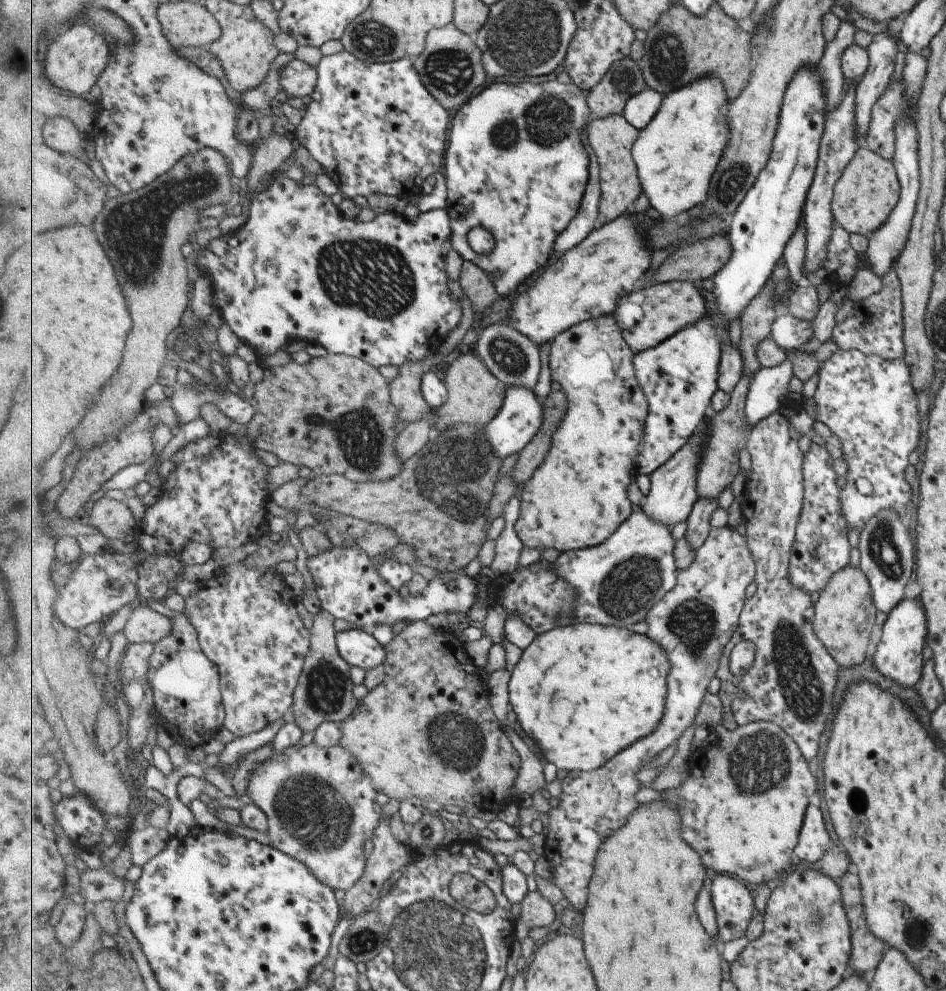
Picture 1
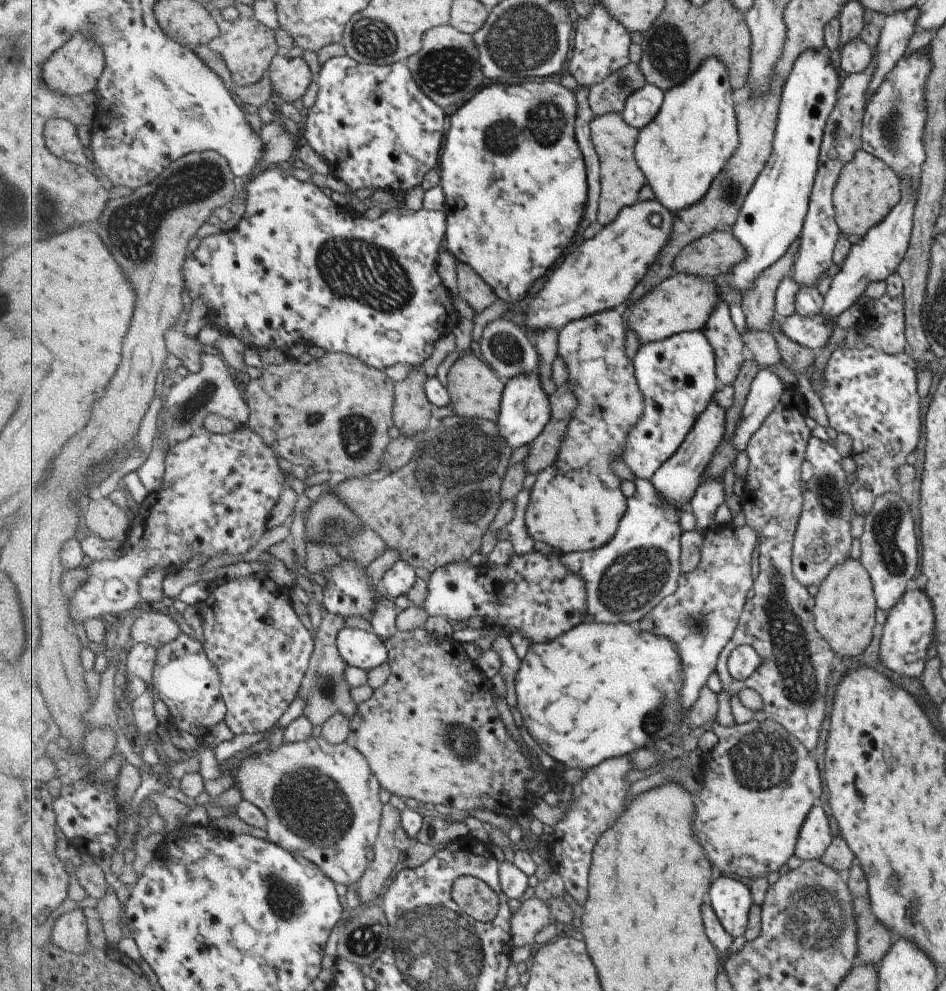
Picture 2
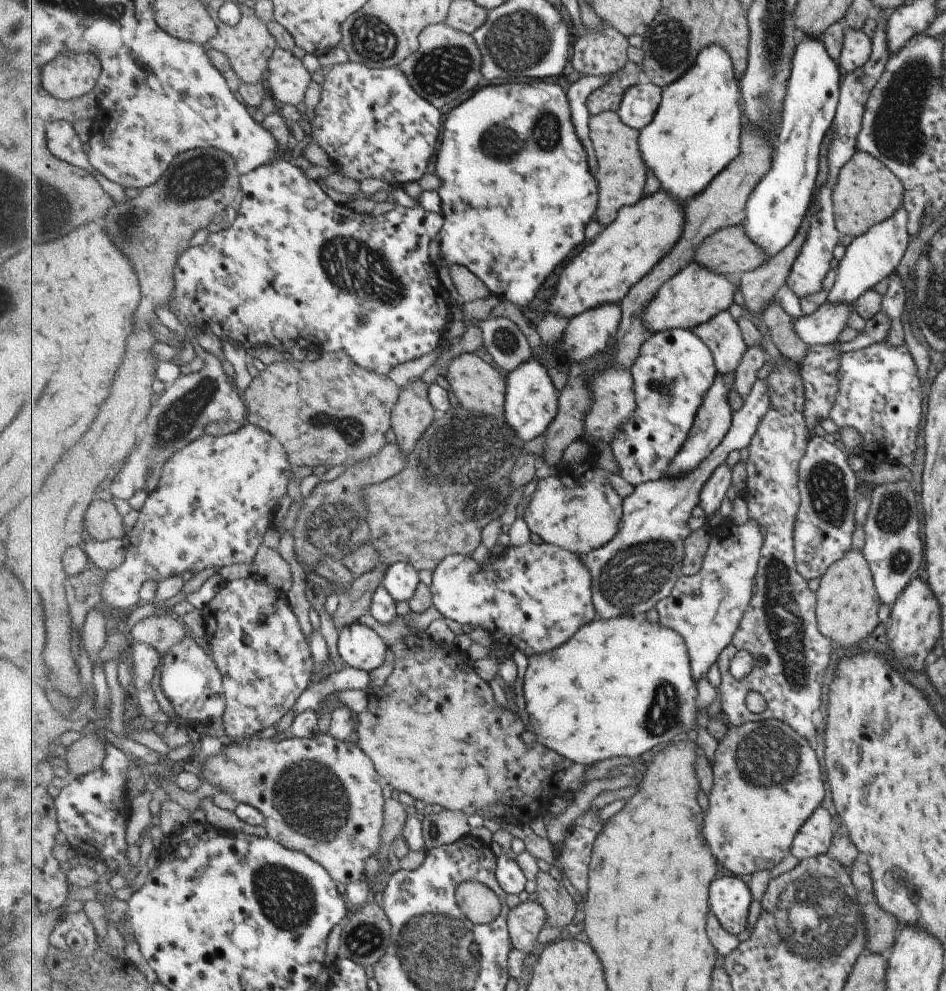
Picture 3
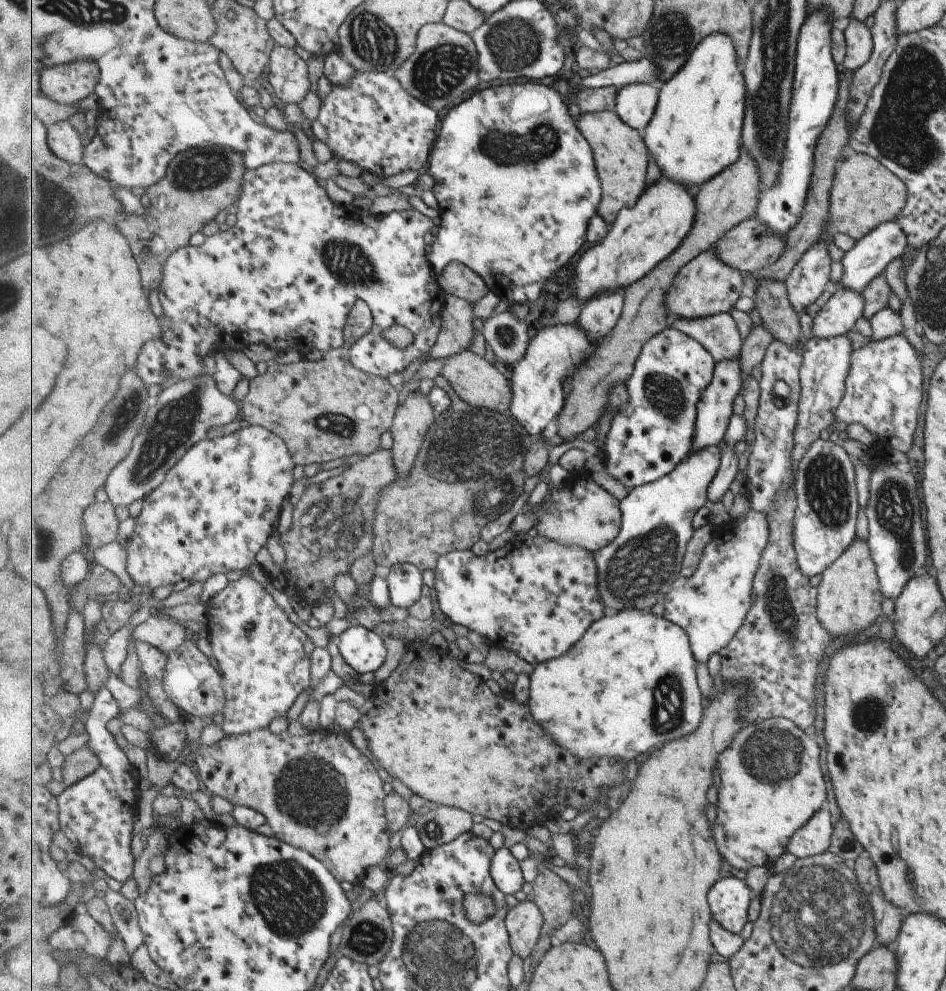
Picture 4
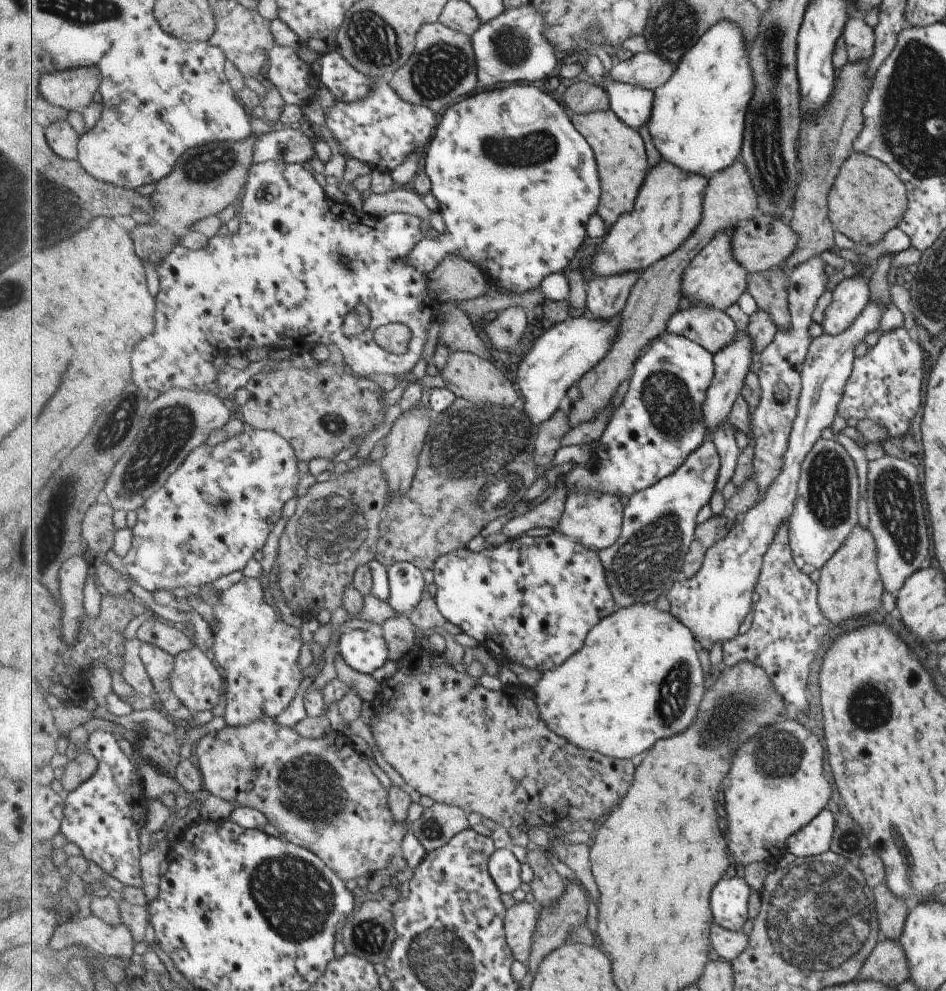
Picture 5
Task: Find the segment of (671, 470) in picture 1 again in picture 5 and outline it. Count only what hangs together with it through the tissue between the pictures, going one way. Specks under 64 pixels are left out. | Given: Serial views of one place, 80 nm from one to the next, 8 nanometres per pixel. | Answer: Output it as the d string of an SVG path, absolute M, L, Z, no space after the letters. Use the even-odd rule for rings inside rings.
M738 330L733 342L714 354L716 374L712 380L712 386L708 388L707 400L704 404L704 413L710 436L717 427L720 427L727 421L733 404L740 397L743 384L745 384L745 376L747 376L747 372L749 372L755 357L753 342L754 340L751 338L748 330L745 332Z

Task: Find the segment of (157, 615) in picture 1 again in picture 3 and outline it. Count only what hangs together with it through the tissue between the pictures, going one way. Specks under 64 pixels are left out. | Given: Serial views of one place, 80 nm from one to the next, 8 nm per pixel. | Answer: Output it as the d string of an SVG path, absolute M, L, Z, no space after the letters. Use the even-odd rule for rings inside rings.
M171 611L165 616L150 615L129 628L132 637L140 643L152 644L165 656L187 634L186 626Z

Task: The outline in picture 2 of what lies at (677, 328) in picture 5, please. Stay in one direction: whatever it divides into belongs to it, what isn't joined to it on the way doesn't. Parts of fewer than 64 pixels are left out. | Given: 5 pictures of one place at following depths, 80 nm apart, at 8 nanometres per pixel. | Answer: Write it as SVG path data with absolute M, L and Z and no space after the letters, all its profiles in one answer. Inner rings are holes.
M720 301L702 331L714 348L720 386L733 386L749 355L743 334L737 332L731 320L727 302Z

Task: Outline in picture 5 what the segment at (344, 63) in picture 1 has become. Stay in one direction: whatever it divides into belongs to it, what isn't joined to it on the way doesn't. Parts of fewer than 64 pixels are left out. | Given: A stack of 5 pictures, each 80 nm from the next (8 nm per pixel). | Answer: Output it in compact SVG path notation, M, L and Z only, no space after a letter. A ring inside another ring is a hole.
M384 77L373 78L376 88L367 98L354 103L336 100L326 114L326 124L350 158L390 173L403 164L415 146L421 146L423 156L441 124L441 116L430 108L405 101Z

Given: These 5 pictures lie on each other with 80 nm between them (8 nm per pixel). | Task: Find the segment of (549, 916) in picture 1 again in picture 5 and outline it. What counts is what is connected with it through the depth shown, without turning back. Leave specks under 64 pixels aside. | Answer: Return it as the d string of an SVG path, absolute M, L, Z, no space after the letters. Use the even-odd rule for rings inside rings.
M536 903L514 905L505 917L508 945L512 948L514 958L523 964L527 964L532 955L532 944L539 924L540 914Z

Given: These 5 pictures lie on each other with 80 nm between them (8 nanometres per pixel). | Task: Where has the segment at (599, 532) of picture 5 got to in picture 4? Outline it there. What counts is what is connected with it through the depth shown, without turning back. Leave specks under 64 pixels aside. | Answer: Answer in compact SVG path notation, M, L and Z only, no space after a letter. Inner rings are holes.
M574 471L564 489L557 489L550 484L547 495L550 496L545 498L546 502L541 502L541 508L537 511L540 516L536 526L539 535L582 546L592 553L608 547L620 535L623 524L621 501L592 480L590 474Z

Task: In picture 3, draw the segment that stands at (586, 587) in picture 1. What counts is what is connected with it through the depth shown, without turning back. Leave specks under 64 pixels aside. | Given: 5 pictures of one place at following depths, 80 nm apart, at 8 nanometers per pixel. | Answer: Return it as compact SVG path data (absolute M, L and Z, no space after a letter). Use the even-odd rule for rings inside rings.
M757 380L743 408L732 414L732 425L723 442L697 468L688 475L640 484L624 498L620 531L604 547L581 554L592 572L593 602L599 619L645 615L672 594L683 575L686 540L692 535L689 518L700 506L701 491L732 451L750 444L761 419L767 415L770 402L766 380Z

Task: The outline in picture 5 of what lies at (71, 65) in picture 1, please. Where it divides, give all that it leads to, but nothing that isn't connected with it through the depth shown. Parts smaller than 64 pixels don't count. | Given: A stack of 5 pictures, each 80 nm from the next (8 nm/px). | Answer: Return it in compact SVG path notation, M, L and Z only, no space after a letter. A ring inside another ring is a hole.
M97 65L44 73L38 77L45 100L67 110L81 111L89 106L102 85L102 72Z

